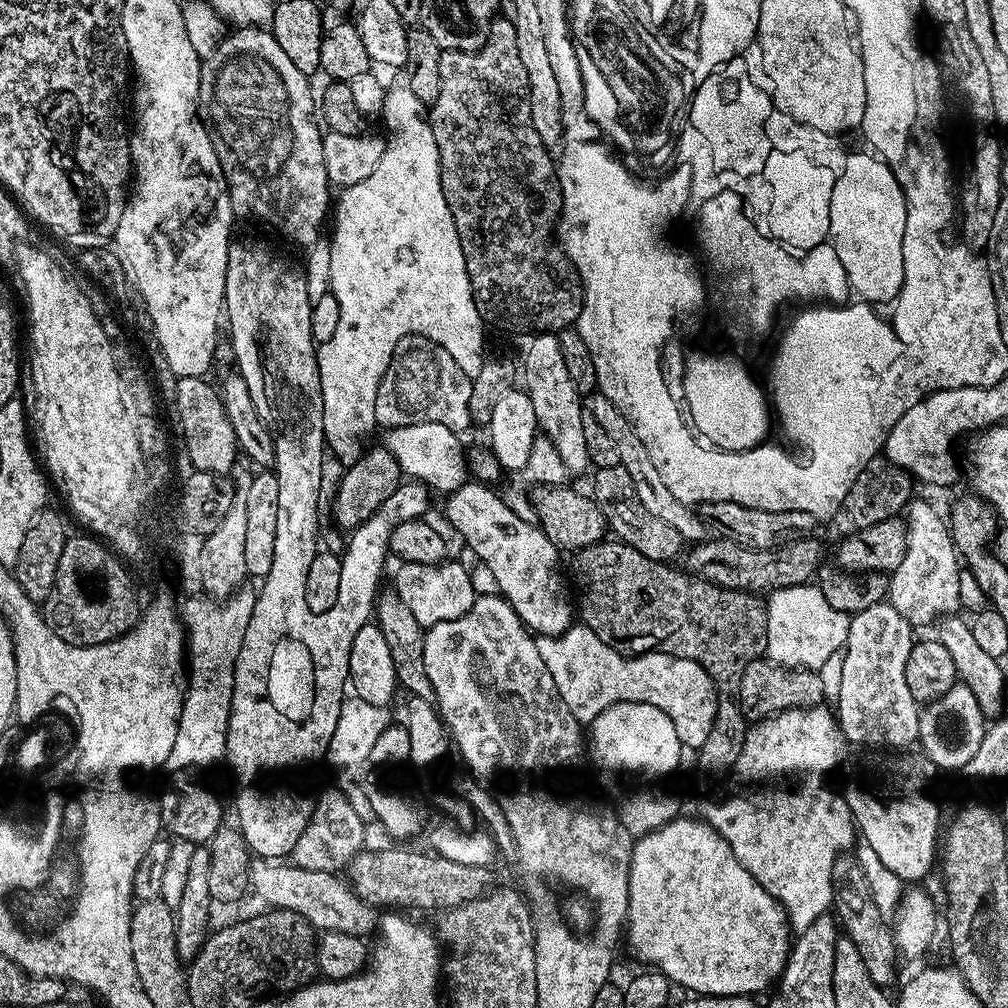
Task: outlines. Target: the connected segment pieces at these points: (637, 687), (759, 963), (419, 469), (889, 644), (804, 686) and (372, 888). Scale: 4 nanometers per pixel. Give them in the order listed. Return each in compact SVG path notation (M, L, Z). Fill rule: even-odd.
M573 626L561 638L548 638L543 641L542 651L544 661L556 683L558 694L566 702L568 709L576 715L581 722L591 722L598 714L602 714L610 706L634 702L635 704L649 704L658 706L658 710L666 713L674 724L681 745L685 748L698 750L705 744L706 738L715 727L715 717L718 711L718 700L714 684L710 678L709 669L702 665L674 657L662 652L645 652L628 655L617 652L610 647L598 634L589 628Z
M675 818L663 823L639 837L632 845L632 861L628 863L628 918L626 921L626 940L632 947L632 952L641 960L644 966L651 966L655 971L664 975L673 985L681 984L689 988L689 993L701 996L750 996L755 997L756 992L763 988L771 989L779 981L788 965L788 954L790 951L790 929L788 917L781 908L781 904L770 895L758 881L754 880L743 865L736 860L727 842L704 820L682 820ZM688 900L692 900L693 920L688 920Z
M426 422L414 426L402 426L383 433L383 447L398 462L401 473L413 481L420 481L429 489L451 494L469 479L470 469L466 463L466 448L460 445L461 437L438 422Z
M887 602L851 617L834 706L836 721L849 745L877 744L880 750L904 750L917 743L922 712L906 690L906 658L910 658L914 643L912 632L913 625Z
M757 658L747 664L741 669L738 679L738 708L741 715L750 719L750 722L761 721L764 718L773 717L779 712L784 712L792 709L810 709L812 707L819 707L824 701L824 694L826 692L826 684L822 678L822 674L810 669L793 669L791 667L783 667L781 665L773 664L764 658Z
M384 848L381 852L361 850L350 861L346 869L346 880L356 892L360 900L373 906L380 904L401 904L404 908L441 908L447 910L457 908L472 899L484 895L493 887L491 871L478 865L462 865L459 862L448 861L437 854L423 856L420 852L410 852L406 848Z

